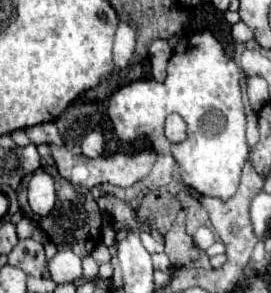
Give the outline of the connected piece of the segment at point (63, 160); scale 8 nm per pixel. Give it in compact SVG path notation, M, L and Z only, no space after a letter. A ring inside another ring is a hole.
M50 145L50 151L52 151L52 157L56 161L56 167L58 167L58 173L68 179L72 185L78 185L78 187L96 187L96 185L102 185L102 183L110 183L110 185L116 185L116 187L132 187L134 183L142 181L154 161L156 161L156 153L152 149L146 149L142 153L136 153L136 155L126 155L126 153L114 153L110 157L96 157L96 159L88 159L84 155L74 155L70 153L64 145Z

